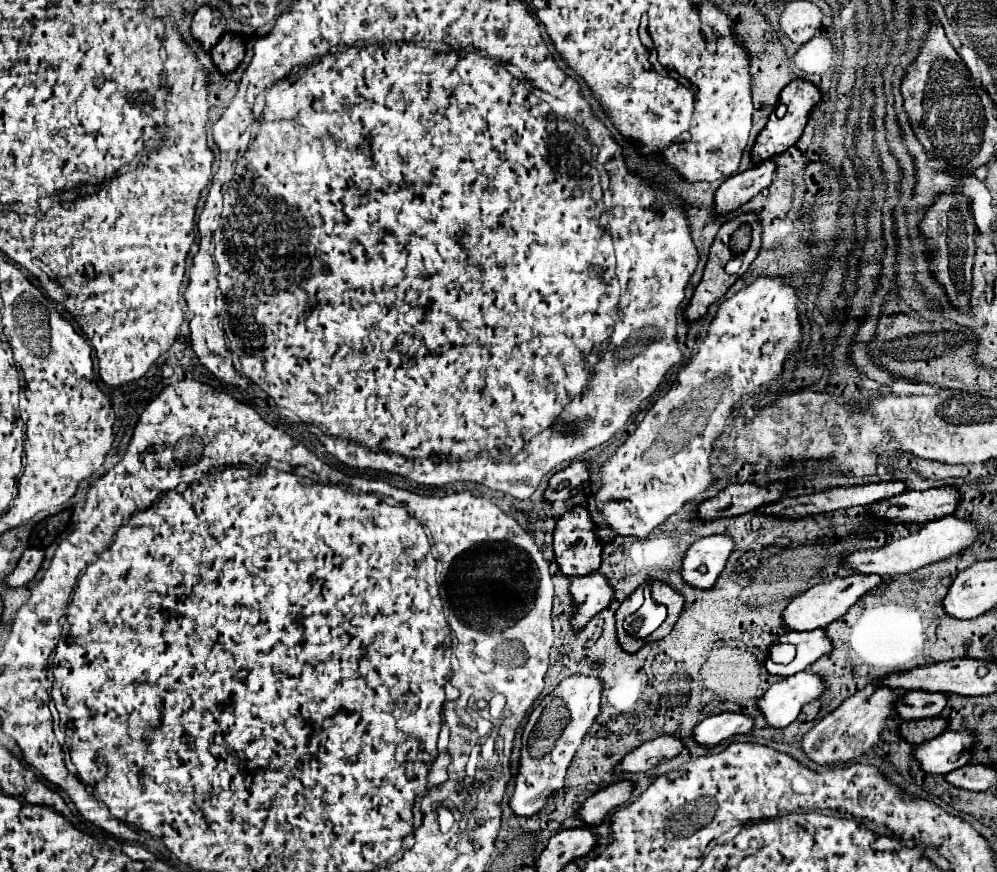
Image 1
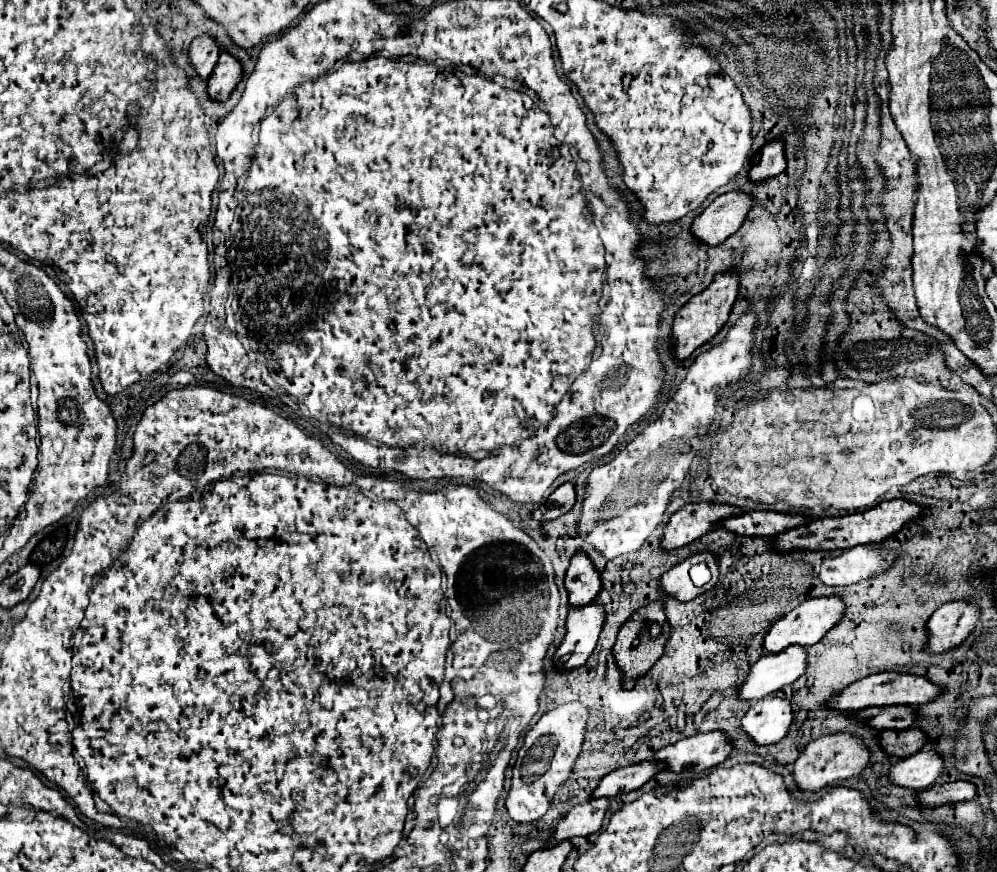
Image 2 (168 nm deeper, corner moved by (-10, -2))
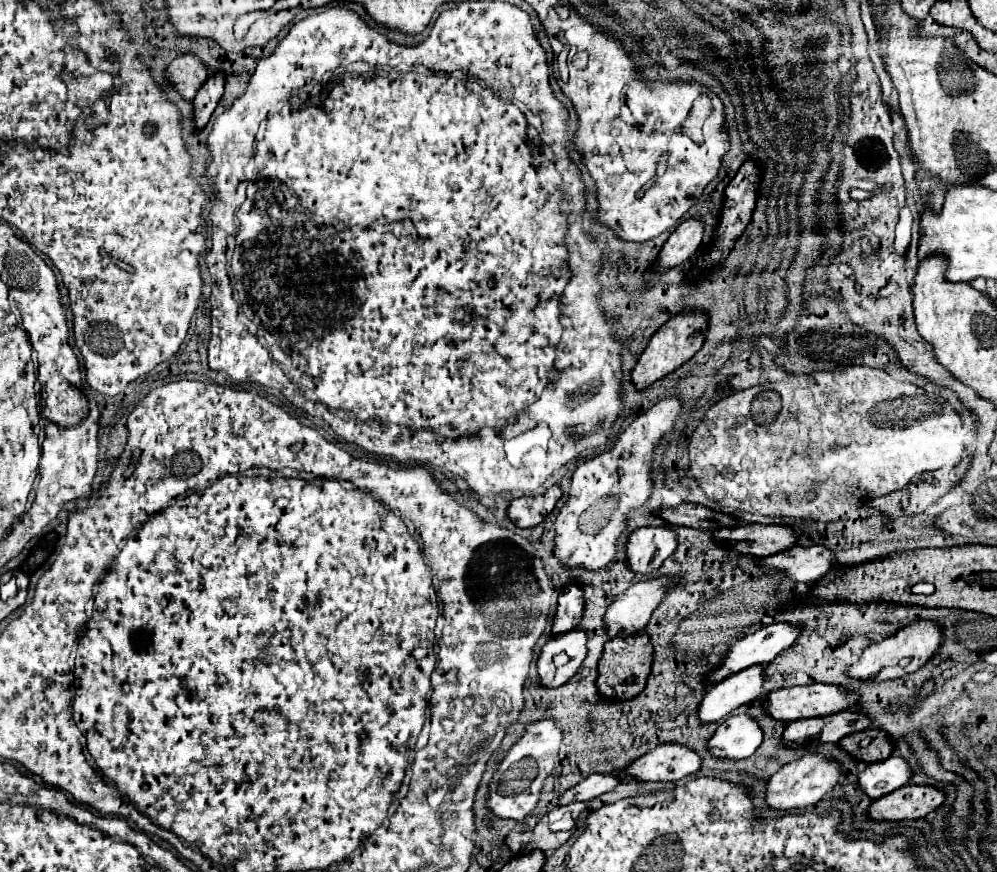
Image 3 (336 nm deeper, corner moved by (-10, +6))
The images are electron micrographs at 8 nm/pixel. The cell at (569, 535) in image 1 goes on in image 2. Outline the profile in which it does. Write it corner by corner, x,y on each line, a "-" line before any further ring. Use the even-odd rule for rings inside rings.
576,551
570,559
564,583
568,589
570,605
588,605
600,593
600,571
594,567
592,559
586,553

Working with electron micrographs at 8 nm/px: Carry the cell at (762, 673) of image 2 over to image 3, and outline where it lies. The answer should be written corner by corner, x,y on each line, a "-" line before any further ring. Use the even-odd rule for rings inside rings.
754,665
714,685
698,705
700,723
722,721
730,711
758,699
762,695
764,671
764,665

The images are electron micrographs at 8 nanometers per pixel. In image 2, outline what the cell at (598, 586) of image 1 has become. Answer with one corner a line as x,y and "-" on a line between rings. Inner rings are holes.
588,603
588,607
570,607
566,621
566,637
556,651
556,657
570,655
562,665
564,671
580,667
586,663
588,655
594,651
598,635
604,627
606,611
600,603

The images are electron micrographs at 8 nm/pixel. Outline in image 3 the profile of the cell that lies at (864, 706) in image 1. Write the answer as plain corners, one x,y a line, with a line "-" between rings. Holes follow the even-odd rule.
806,755
798,761
784,765
776,775
772,775
766,783
766,805
776,811
788,811
798,807
816,805
840,779
840,765
834,761
826,761
818,755

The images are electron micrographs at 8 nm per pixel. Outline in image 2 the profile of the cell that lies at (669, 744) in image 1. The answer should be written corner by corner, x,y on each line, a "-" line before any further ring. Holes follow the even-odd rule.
656,759
640,761
640,763
634,763
634,765
616,769
612,773
608,773
606,777
602,777
602,781
598,783
592,797
616,797
620,793
634,791
664,769
666,769
664,763
656,763

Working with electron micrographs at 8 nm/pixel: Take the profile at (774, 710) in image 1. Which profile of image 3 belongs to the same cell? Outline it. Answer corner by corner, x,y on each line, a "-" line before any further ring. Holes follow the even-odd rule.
730,715
718,725
716,733
708,739
706,749
718,759
740,761
754,755
760,743
762,743
762,729
752,717

